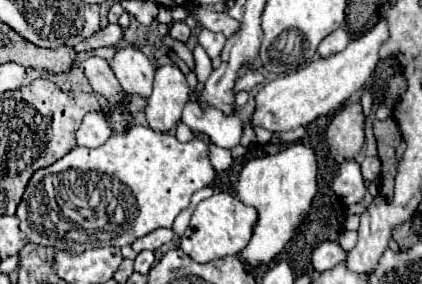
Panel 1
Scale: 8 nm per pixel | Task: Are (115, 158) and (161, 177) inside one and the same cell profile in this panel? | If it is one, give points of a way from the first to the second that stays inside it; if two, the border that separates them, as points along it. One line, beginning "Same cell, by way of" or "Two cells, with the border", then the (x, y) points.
Same cell, by way of (139, 165)

